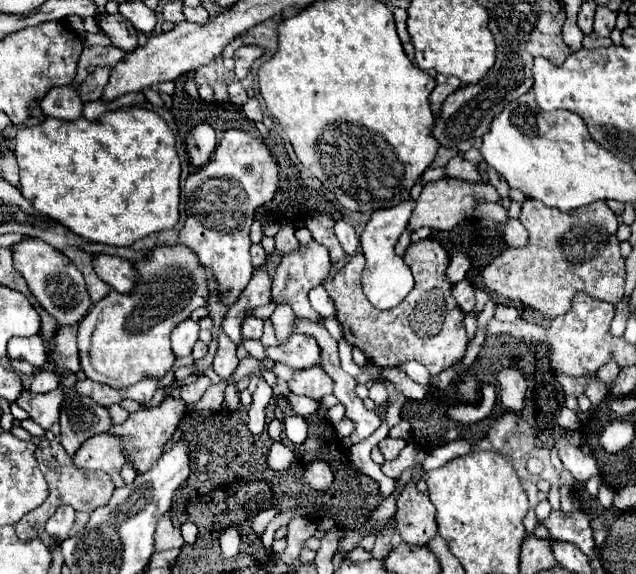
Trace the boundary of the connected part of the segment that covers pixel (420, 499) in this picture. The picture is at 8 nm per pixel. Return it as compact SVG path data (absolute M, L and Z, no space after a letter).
M417 464L417 472L411 476L411 482L405 484L397 500L397 528L405 542L409 544L427 544L437 534L435 506L429 496L417 490L417 480L423 478L423 464Z

